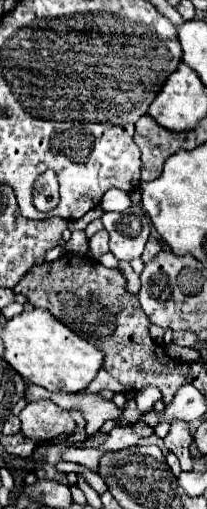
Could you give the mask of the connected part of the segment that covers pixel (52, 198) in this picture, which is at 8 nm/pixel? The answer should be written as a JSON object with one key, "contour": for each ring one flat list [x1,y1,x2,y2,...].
{"contour":[[53,171,41,173,33,183,33,205,39,211,51,211,59,201,57,175]]}

